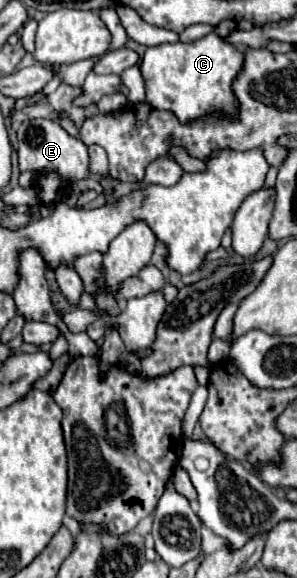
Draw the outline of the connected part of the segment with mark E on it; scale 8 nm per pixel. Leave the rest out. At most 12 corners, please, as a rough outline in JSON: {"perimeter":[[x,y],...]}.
{"perimeter":[[56,120],[18,128],[20,170],[92,178],[84,142]]}

